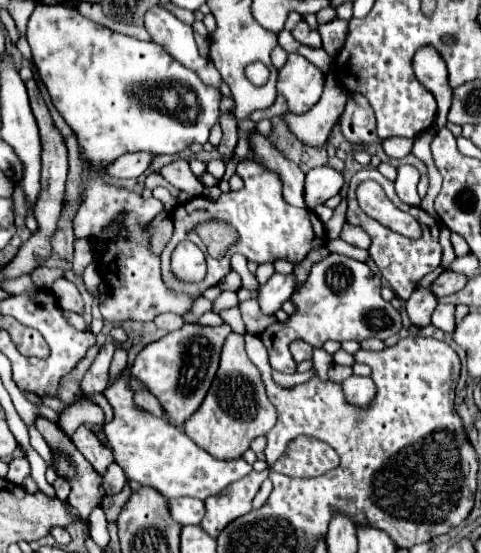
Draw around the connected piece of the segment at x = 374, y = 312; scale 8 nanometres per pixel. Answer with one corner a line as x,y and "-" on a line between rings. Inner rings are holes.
336,252
328,254
312,266
304,286
292,294
290,302
296,308
294,314
290,314
284,324
275,322
260,334
264,346
268,348
272,368
284,374
296,372
296,362
288,350
290,342
294,340
304,340
314,348
324,346
326,340
386,340
394,336
402,326
400,312
394,310
390,302
382,300
380,278
370,270
370,266

